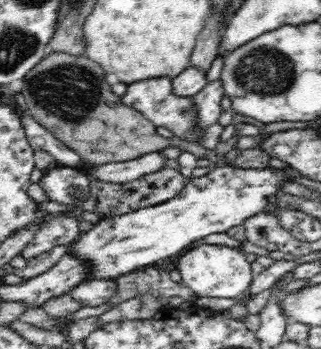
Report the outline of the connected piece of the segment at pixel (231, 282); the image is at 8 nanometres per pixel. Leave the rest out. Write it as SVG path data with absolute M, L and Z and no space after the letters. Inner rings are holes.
M208 244L197 246L183 254L179 257L176 268L179 270L182 282L200 297L234 298L246 292L253 282L250 264L236 248Z

